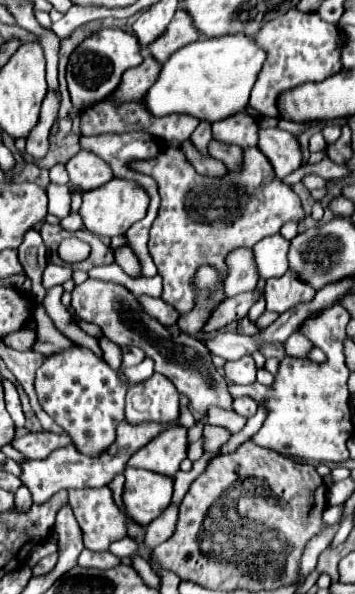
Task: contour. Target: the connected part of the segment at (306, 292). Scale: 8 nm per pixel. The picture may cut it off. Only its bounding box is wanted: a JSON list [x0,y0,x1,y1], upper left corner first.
[265,269,315,313]

